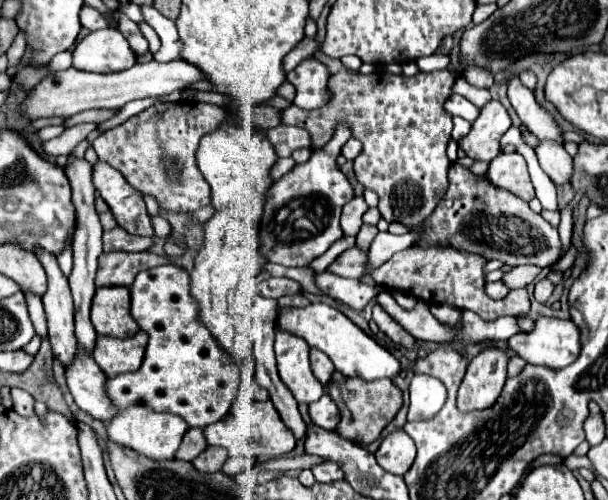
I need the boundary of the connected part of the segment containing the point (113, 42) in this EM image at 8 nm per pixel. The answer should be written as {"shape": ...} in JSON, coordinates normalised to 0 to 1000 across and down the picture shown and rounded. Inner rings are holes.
{"shape":[[[174,54],[145,66],[118,102],[118,134],[151,146],[188,146],[214,138],[224,110],[194,58]]]}

